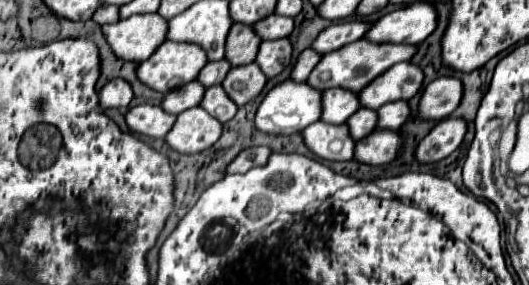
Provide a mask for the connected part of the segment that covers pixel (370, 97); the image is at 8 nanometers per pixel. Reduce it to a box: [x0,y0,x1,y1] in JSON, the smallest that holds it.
[360,62,422,110]

